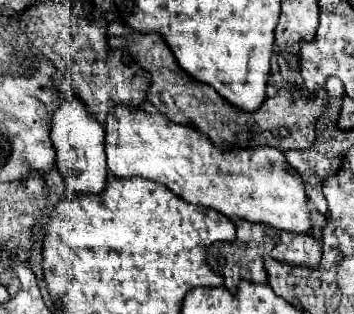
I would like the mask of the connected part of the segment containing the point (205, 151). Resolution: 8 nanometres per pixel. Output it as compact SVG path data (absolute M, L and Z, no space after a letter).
M126 104L110 110L104 130L108 170L118 178L150 178L168 186L186 202L218 210L228 218L246 218L278 230L310 232L302 178L280 150L268 146L218 150L210 138L192 126L174 124L160 112L134 110Z

